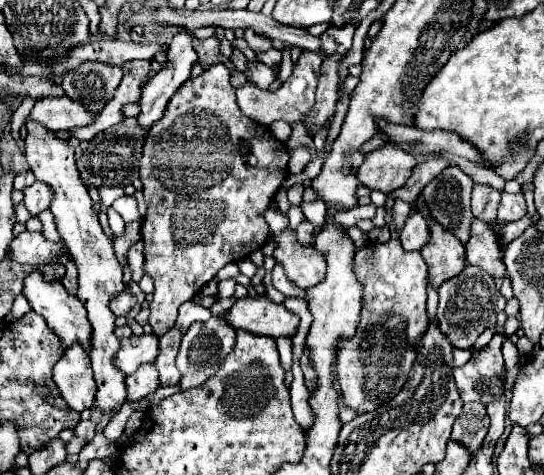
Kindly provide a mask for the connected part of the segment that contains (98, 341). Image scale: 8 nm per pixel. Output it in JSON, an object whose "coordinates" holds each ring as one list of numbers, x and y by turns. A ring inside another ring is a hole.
{"coordinates":[[27,121,27,137,25,137,25,155,27,163,35,175,37,181,43,181,51,185,55,191,55,199,51,203,51,213,55,215,55,225,69,247,75,265,79,269,79,291,77,297,85,305,89,313,89,321,93,327,93,337,91,337,91,365,97,381,97,395,95,395,95,407,101,413,113,415,121,409,121,405,127,399,127,389,125,389,125,375,115,367,115,355,119,351,119,339,113,333,115,331,115,315,109,311,107,303,113,295,125,289,123,283,123,271,121,265,113,253,113,243,111,239,103,233,97,215,93,213,93,201,87,193,85,183,79,179,79,171,75,165,75,149,67,145,67,141,61,141,53,135,53,131,41,127,39,123]]}

